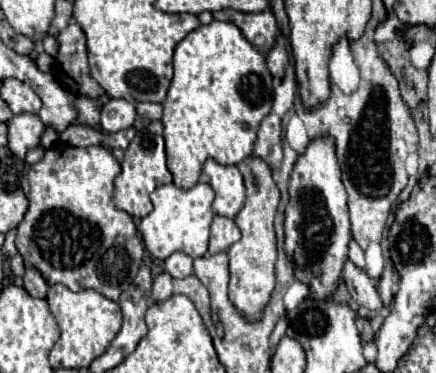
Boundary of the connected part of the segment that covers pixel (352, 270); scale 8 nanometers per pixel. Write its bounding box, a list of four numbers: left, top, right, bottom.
[341,259,383,319]

